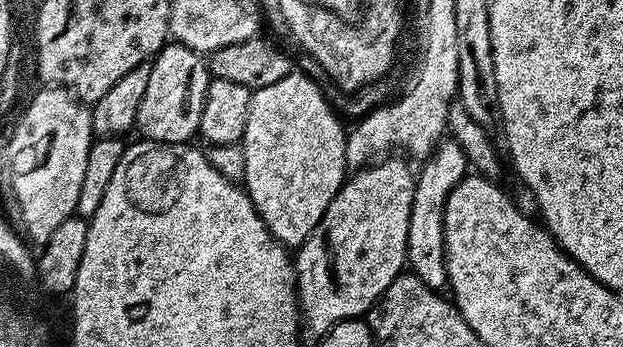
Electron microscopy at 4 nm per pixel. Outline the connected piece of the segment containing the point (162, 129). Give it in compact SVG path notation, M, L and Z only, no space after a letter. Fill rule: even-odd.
M166 44L152 59L151 76L147 80L147 93L143 96L143 104L139 104L136 129L141 130L140 137L151 142L183 142L188 143L192 134L201 129L201 117L205 107L207 88L211 75L206 59L197 51L180 44Z

